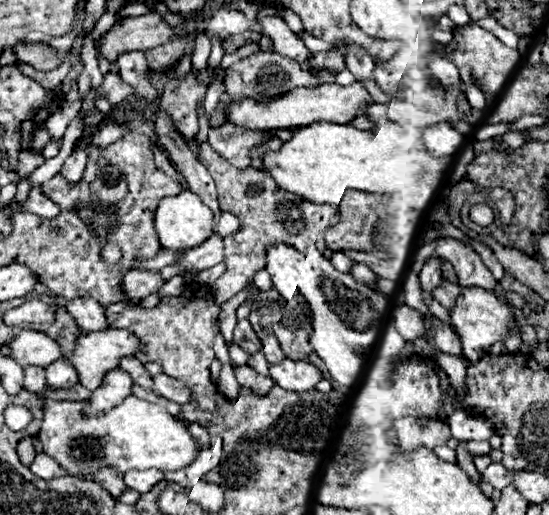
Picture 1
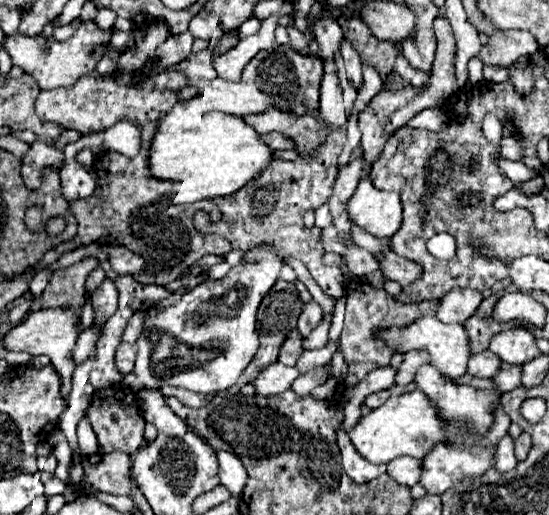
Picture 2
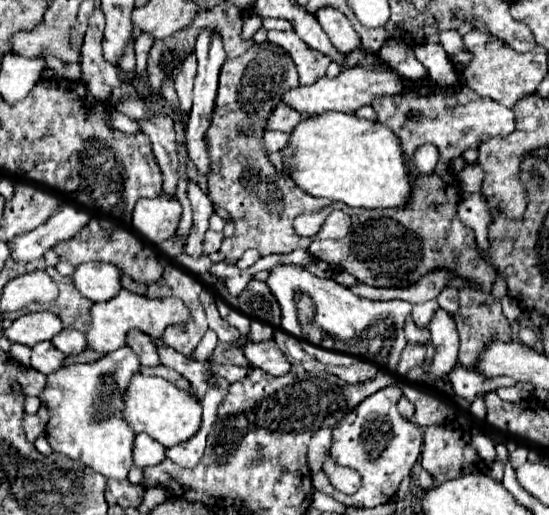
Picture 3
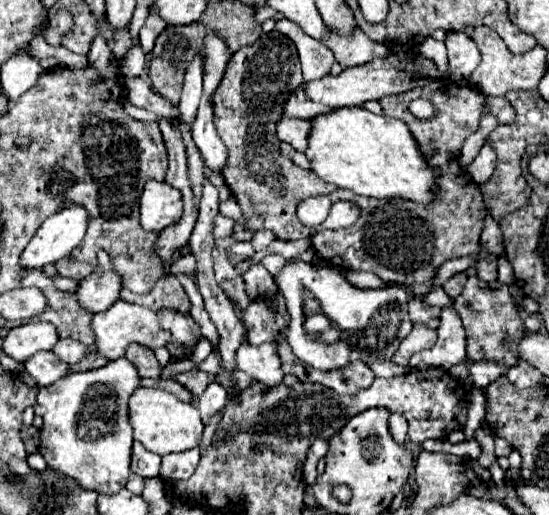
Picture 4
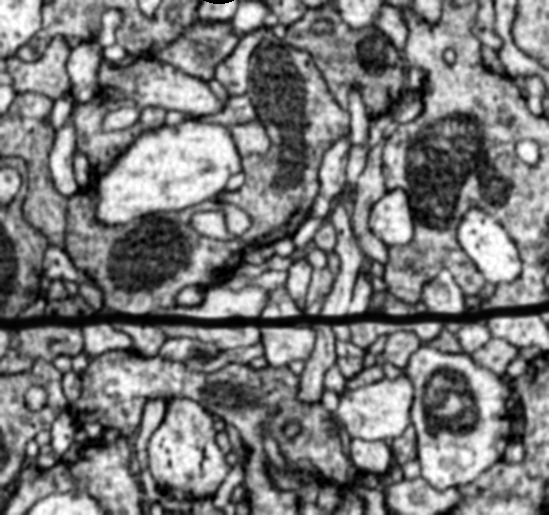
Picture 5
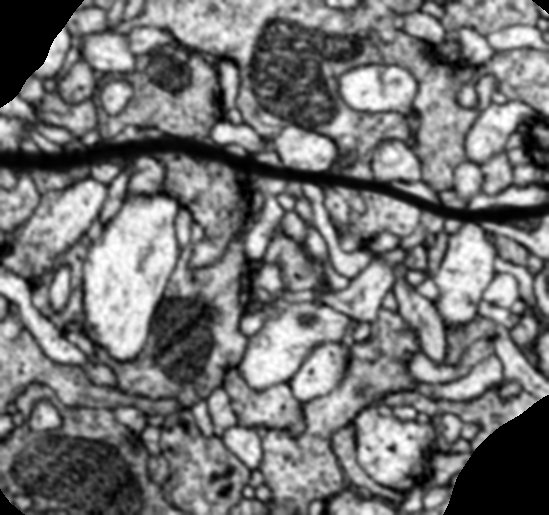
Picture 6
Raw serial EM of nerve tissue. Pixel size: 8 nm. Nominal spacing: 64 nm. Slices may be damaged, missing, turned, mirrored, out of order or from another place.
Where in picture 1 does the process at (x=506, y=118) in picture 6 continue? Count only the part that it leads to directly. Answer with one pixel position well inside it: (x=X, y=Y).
(x=33, y=348)

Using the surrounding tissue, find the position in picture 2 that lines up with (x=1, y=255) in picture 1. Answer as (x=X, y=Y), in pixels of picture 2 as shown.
(x=546, y=248)

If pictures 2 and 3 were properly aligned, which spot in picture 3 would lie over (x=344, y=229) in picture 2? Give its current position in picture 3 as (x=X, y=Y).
(x=192, y=233)

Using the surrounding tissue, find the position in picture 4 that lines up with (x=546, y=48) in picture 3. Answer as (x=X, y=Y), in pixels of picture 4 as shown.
(x=547, y=46)

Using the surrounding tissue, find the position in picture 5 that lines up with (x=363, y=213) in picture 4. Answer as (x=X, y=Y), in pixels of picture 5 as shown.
(x=186, y=225)

